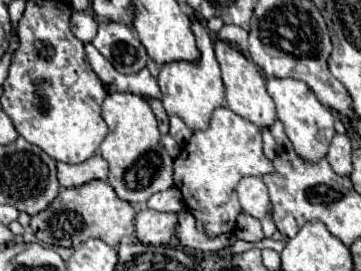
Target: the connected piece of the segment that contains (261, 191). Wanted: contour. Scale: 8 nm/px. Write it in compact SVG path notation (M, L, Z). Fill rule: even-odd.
M245 176L239 180L237 186L237 194L239 194L239 202L243 212L263 220L267 210L269 210L269 194L267 194L267 186L263 184L261 178L257 176Z

